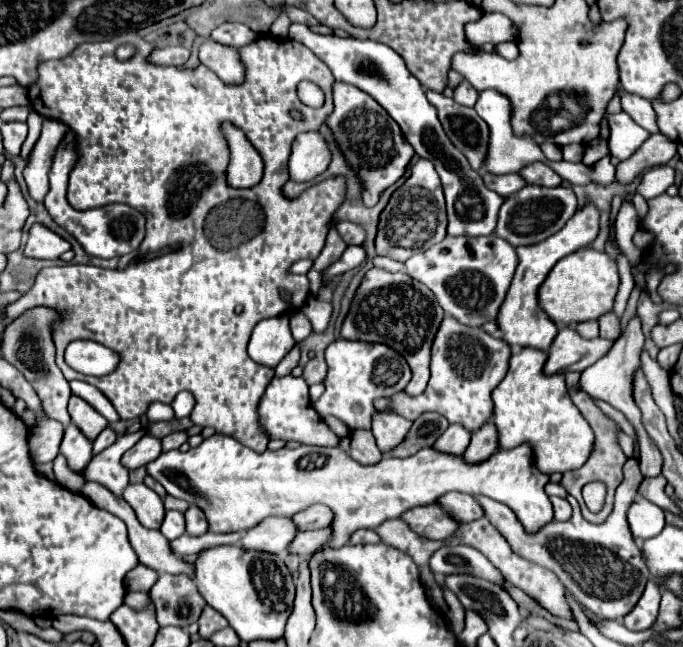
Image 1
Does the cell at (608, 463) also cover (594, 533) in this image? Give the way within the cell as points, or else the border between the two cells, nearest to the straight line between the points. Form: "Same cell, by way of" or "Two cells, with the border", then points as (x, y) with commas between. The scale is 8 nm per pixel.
Two cells, with the border (568, 494), (574, 496), (579, 502), (582, 516), (588, 522), (601, 524), (613, 510), (615, 491), (623, 480), (623, 467), (627, 459)

